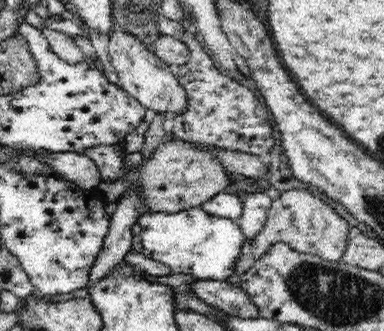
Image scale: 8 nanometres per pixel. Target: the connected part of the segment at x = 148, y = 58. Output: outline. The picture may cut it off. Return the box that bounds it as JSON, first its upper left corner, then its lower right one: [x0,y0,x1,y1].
[109,30,186,115]

